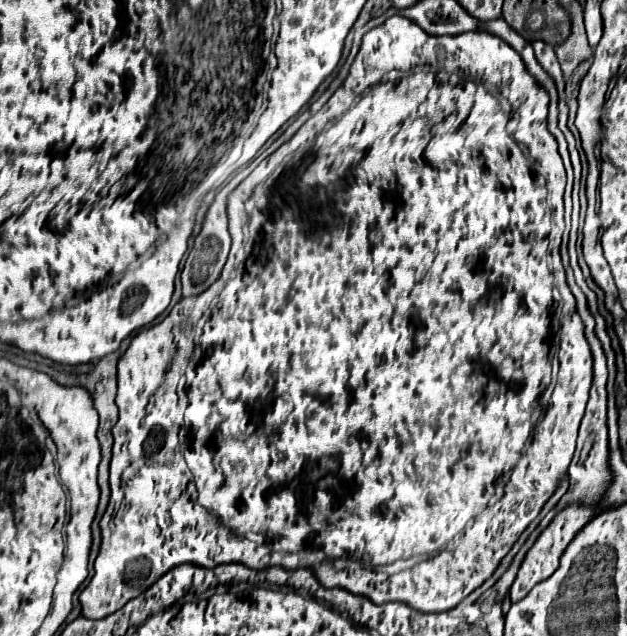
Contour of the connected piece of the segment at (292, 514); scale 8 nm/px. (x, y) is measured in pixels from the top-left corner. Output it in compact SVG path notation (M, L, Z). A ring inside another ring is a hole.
M392 16L362 38L362 46L342 86L332 94L322 110L278 148L278 154L282 156L280 166L272 174L264 176L258 184L256 180L254 186L239 184L229 194L226 210L232 245L226 262L237 262L232 278L227 278L231 272L223 269L218 279L228 279L226 284L215 282L194 298L182 298L172 308L168 318L138 332L118 360L116 406L120 410L120 418L112 428L114 452L110 462L110 490L114 496L110 498L110 506L100 520L102 544L94 562L96 572L90 584L80 592L84 618L100 620L114 614L126 602L148 590L160 576L180 564L194 564L200 568L244 564L252 570L264 570L270 566L284 566L290 570L310 568L324 588L342 588L364 596L374 604L404 602L420 612L450 610L464 596L476 590L484 578L492 576L500 560L510 552L526 526L538 516L538 510L542 510L544 502L554 494L560 478L566 474L576 448L578 426L584 416L588 390L592 384L592 354L584 338L584 324L576 314L574 296L564 278L564 268L554 258L554 276L548 270L548 250L560 250L565 230L563 198L566 170L558 154L558 142L546 128L546 116L548 92L528 74L520 54L504 40L498 40L498 36L484 32L430 36L404 16ZM482 82L496 86L499 93L494 94ZM303 158L302 170L298 170L292 184L292 167ZM557 327L560 328L560 350L554 348ZM196 332L202 332L202 336L198 336L198 352L193 354ZM557 352L560 360L558 382L554 380L557 370L552 367ZM173 361L188 366L182 380L182 396L160 398L156 392L158 384L162 384L162 376L166 376ZM532 430L532 442L520 456L520 444L526 444ZM239 527L245 527L244 538L248 540L242 540L242 536L234 532Z

